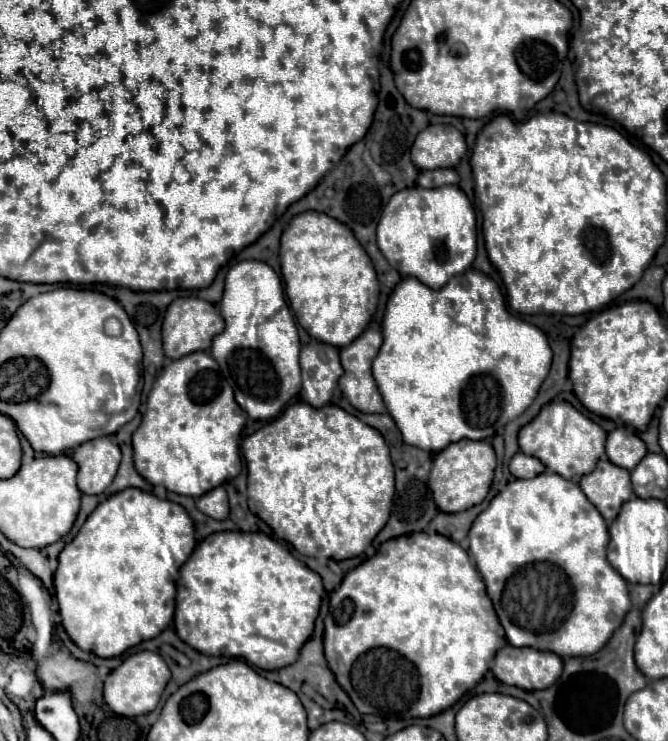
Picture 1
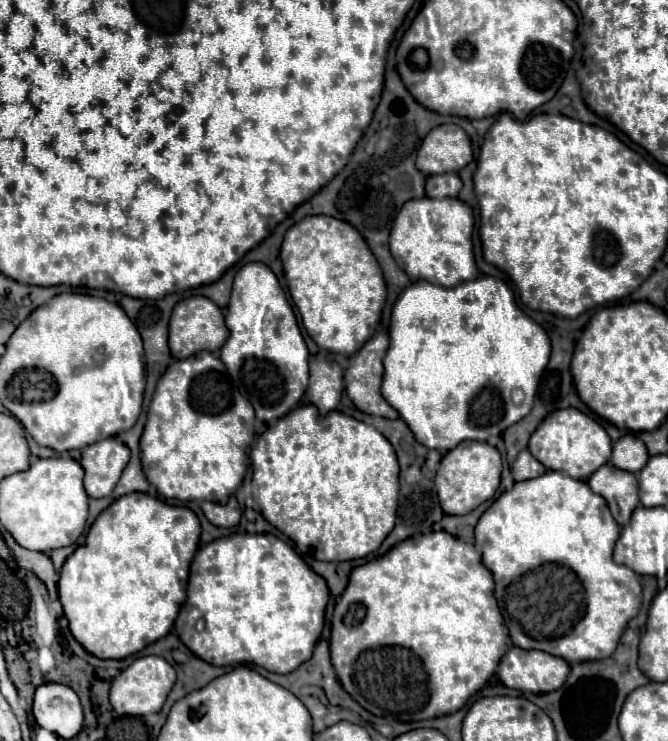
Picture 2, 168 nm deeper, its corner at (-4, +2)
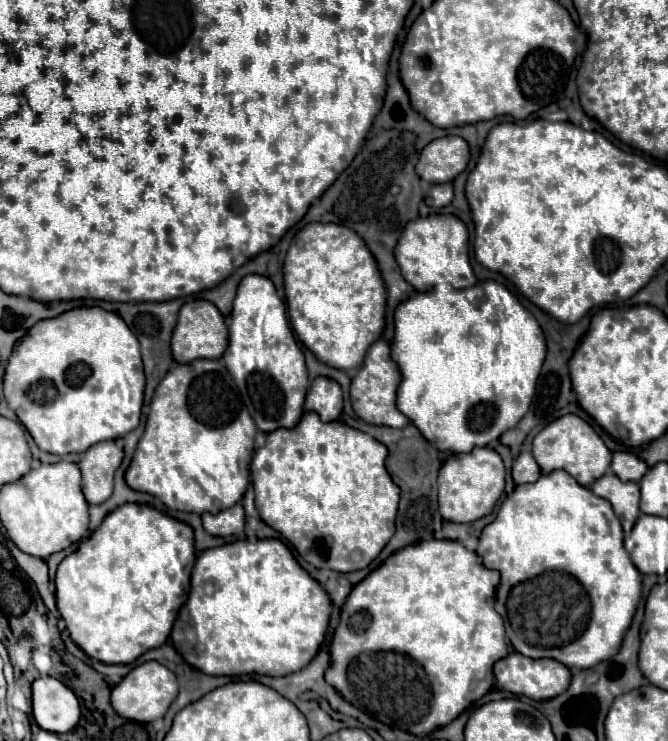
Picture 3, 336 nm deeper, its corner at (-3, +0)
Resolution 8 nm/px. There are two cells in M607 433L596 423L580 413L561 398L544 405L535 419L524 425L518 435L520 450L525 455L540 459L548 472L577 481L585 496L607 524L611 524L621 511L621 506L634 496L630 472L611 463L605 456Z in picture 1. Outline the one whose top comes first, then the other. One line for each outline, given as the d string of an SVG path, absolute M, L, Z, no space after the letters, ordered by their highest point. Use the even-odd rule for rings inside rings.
M561 398L544 405L535 419L520 429L518 435L519 448L525 455L540 459L548 472L574 481L593 472L601 456L606 454L606 440L607 433L598 423Z
M605 455L593 472L583 475L577 482L607 524L618 517L621 506L634 496L630 472L611 463Z

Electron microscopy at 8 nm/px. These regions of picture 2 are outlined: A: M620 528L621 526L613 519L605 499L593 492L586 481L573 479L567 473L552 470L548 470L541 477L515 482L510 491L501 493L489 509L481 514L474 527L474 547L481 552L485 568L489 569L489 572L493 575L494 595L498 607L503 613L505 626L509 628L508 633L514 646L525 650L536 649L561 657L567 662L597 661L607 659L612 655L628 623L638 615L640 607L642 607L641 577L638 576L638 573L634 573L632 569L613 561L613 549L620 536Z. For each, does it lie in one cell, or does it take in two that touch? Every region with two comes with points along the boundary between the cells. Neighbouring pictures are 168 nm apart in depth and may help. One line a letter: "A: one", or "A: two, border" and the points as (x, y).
A: one

